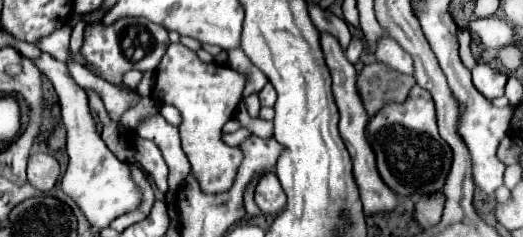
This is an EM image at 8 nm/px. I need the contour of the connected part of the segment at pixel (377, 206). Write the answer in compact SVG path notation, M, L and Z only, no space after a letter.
M327 32L321 34L321 46L323 46L327 68L329 68L331 78L333 78L333 96L335 96L335 102L337 102L337 108L339 108L339 134L341 134L341 138L345 142L345 148L351 156L351 162L353 162L353 176L355 176L355 184L357 184L359 194L361 194L365 214L389 212L397 206L397 198L387 188L387 184L381 180L381 176L377 172L377 166L375 166L373 150L369 148L369 144L365 140L365 126L369 122L369 116L367 116L367 112L363 108L363 102L361 102L361 96L357 92L357 70L345 58L345 52L341 50L339 42L331 34L327 34Z

